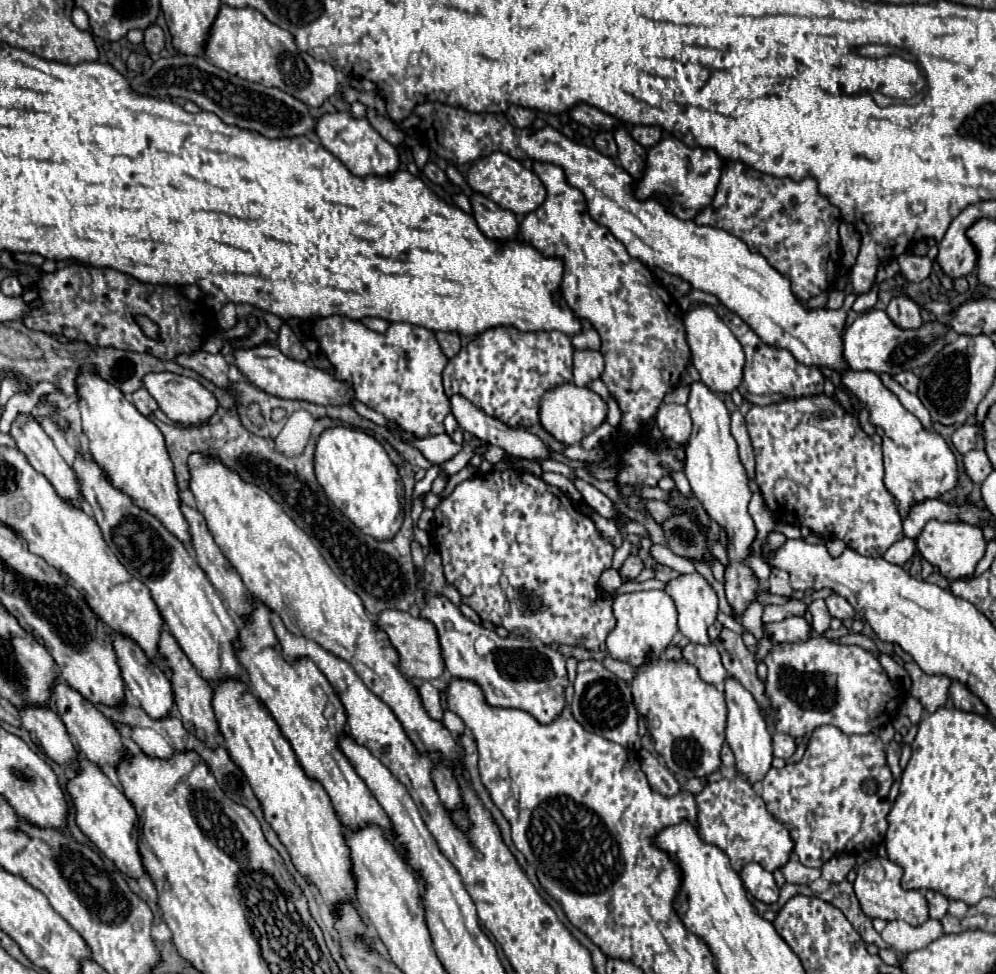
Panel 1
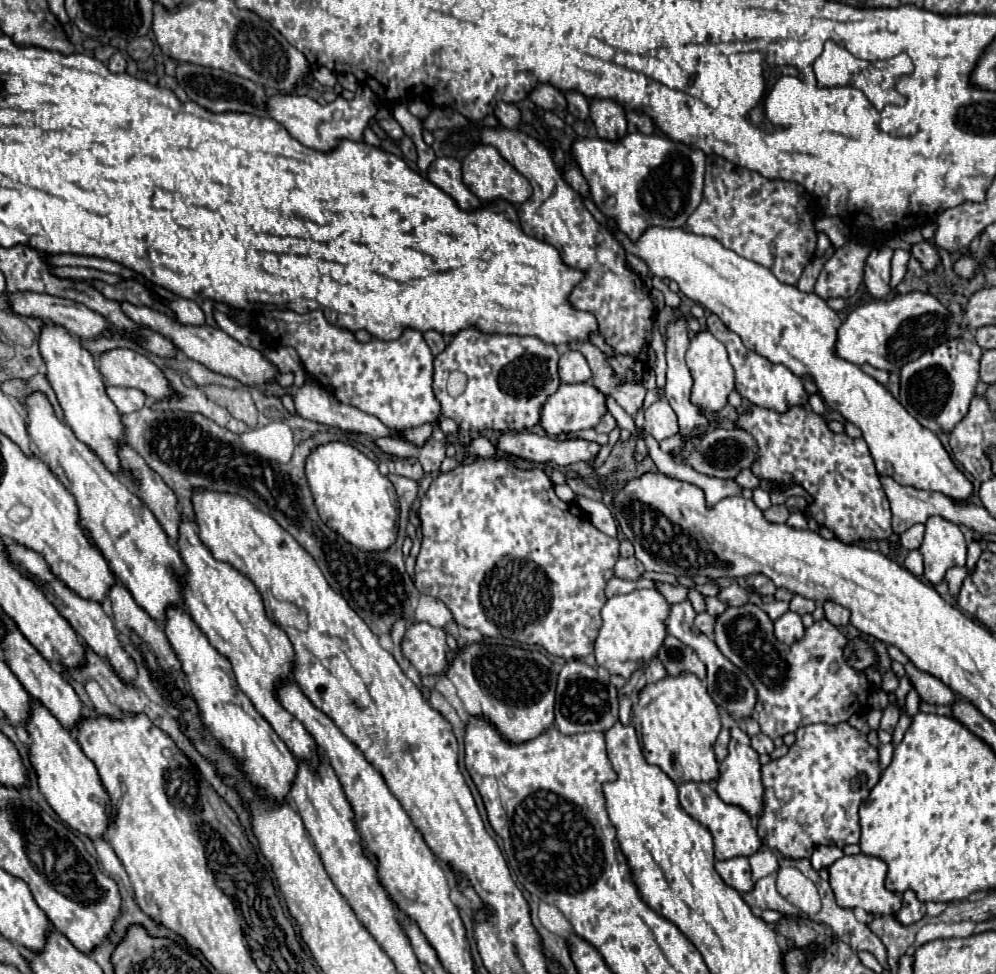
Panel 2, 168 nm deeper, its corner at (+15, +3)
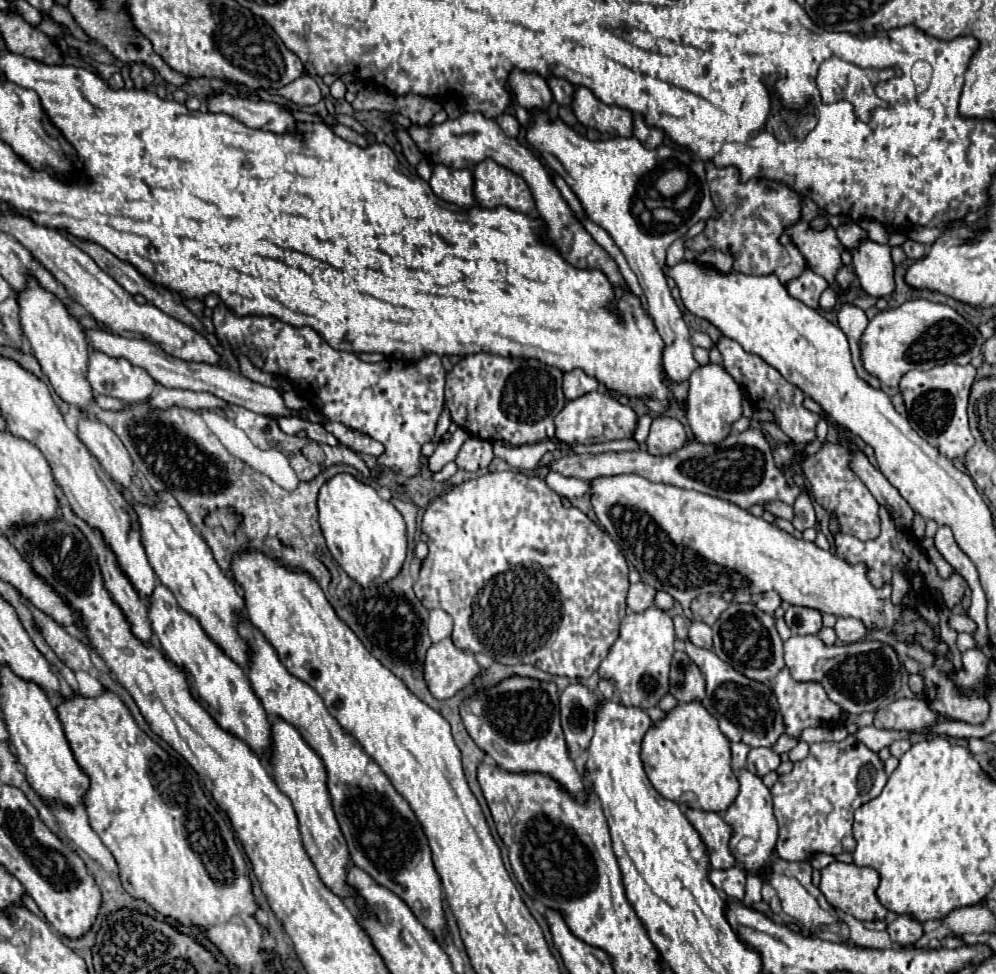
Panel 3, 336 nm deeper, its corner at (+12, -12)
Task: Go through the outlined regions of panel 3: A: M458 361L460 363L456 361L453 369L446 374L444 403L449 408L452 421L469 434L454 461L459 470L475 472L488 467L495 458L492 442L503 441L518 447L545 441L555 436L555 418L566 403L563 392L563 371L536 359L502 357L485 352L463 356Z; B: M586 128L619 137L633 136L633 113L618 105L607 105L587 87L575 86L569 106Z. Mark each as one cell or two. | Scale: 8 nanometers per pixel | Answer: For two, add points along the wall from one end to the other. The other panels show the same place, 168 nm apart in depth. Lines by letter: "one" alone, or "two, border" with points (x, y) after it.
A: two, border (469, 435), (472, 434), (486, 438), (491, 442)
B: one

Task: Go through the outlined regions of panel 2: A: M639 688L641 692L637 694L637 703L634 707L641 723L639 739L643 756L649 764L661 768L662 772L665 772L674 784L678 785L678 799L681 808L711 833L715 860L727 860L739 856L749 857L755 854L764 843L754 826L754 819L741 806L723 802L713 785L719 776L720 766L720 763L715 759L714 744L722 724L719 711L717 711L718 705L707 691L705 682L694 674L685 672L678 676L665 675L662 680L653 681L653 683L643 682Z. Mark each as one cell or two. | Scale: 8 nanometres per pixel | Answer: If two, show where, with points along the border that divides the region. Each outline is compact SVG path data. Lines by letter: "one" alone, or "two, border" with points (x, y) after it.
A: two, border (712, 782), (684, 781), (678, 785)

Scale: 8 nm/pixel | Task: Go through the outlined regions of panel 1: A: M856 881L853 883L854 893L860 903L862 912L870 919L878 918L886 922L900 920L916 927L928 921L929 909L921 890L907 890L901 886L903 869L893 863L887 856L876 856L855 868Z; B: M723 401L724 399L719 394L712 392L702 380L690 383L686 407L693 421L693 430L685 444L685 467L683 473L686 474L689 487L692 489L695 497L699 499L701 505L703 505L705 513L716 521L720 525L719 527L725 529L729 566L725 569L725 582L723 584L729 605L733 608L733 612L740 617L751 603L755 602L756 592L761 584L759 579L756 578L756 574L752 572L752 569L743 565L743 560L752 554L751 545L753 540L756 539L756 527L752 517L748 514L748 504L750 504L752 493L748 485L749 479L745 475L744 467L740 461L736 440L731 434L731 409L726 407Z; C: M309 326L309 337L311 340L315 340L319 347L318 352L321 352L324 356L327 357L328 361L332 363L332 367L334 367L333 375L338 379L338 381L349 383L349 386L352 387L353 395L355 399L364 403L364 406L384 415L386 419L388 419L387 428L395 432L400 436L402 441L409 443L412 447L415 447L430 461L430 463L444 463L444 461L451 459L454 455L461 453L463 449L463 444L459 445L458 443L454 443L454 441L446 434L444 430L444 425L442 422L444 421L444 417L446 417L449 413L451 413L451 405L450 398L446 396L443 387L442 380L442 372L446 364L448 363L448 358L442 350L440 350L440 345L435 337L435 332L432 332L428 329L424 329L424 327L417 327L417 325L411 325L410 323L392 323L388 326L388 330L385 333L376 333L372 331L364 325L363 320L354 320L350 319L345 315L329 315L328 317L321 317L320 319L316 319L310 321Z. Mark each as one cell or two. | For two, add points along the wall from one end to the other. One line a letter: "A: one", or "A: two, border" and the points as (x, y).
A: one
B: one
C: two, border (388, 420), (393, 420), (405, 430), (416, 435), (444, 432)

